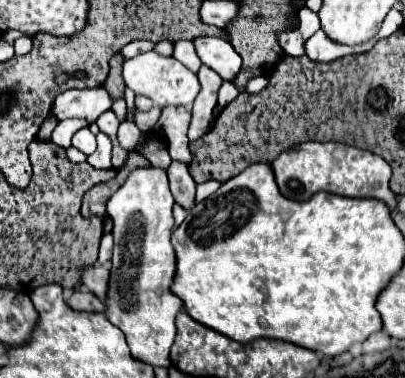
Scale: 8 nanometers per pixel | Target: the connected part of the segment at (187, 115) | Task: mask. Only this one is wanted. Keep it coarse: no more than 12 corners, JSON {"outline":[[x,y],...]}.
{"outline":[[184,106],[162,108],[156,130],[166,138],[172,160],[190,164]]}

